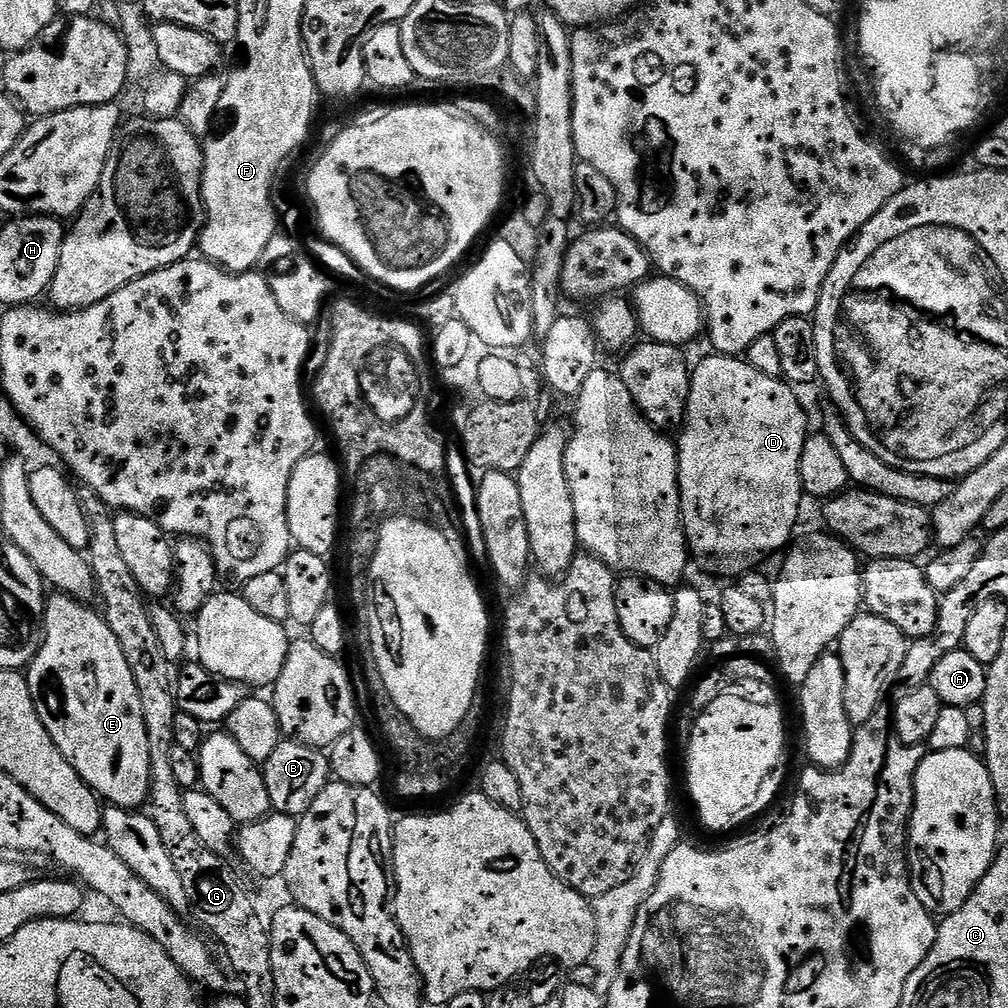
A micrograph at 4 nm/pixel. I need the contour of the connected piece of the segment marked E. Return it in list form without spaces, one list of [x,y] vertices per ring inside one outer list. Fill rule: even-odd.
[[[52,594],[47,597],[44,606],[44,630],[40,641],[40,649],[26,669],[30,694],[38,718],[44,729],[50,734],[54,746],[58,746],[58,750],[62,750],[66,762],[70,762],[74,766],[74,770],[78,770],[78,774],[91,786],[92,791],[100,797],[101,801],[117,808],[136,810],[149,803],[152,790],[150,738],[146,738],[146,722],[142,718],[142,698],[138,698],[138,686],[134,686],[134,674],[130,674],[130,665],[126,662],[126,654],[122,654],[122,646],[118,646],[118,638],[114,638],[114,630],[110,630],[110,626],[106,626],[103,615],[95,607],[93,607],[94,609],[88,607],[92,606],[89,606],[83,600],[75,600],[73,596]]]

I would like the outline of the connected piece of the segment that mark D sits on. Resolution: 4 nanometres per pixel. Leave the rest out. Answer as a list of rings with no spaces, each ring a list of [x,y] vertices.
[[[711,355],[691,369],[688,413],[678,439],[680,513],[691,559],[716,576],[739,578],[760,566],[767,556],[783,553],[793,543],[792,531],[800,520],[800,500],[805,499],[800,481],[802,446],[810,429],[792,384],[780,376],[754,370],[740,356]]]

